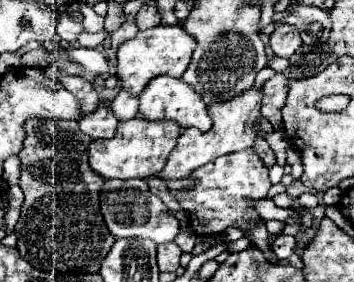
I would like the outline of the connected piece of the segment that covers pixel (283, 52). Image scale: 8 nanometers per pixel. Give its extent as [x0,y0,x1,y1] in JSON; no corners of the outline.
[269,26,303,58]

